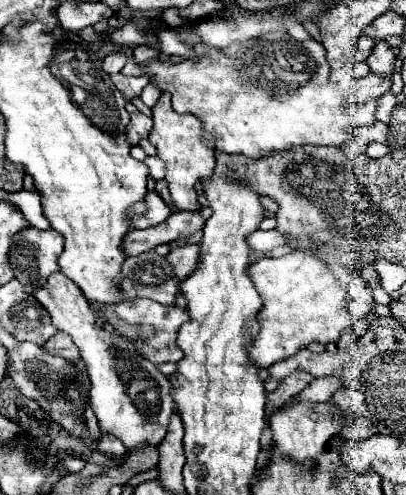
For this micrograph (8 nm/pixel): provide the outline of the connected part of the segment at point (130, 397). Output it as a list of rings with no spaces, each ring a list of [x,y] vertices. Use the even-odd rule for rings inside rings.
[[[60,271],[52,273],[46,283],[34,291],[34,297],[50,313],[54,327],[68,333],[80,351],[90,379],[90,405],[100,431],[118,437],[128,451],[144,445],[158,445],[166,435],[170,415],[176,407],[170,395],[170,377],[162,375],[144,355],[138,355],[134,345],[120,335],[96,331],[96,327],[92,327],[92,309],[84,303],[84,295],[80,295],[80,289],[70,279],[64,279]]]

